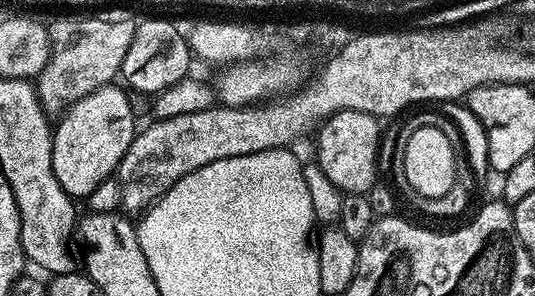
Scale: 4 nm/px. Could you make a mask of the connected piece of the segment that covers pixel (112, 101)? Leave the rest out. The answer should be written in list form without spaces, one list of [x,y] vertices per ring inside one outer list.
[[[116,86],[100,87],[80,99],[63,112],[61,119],[64,120],[55,124],[52,133],[54,177],[58,177],[58,185],[62,185],[64,192],[71,195],[73,200],[83,200],[94,193],[102,181],[117,174],[122,157],[138,134],[136,115],[128,100],[129,92],[123,86]]]

